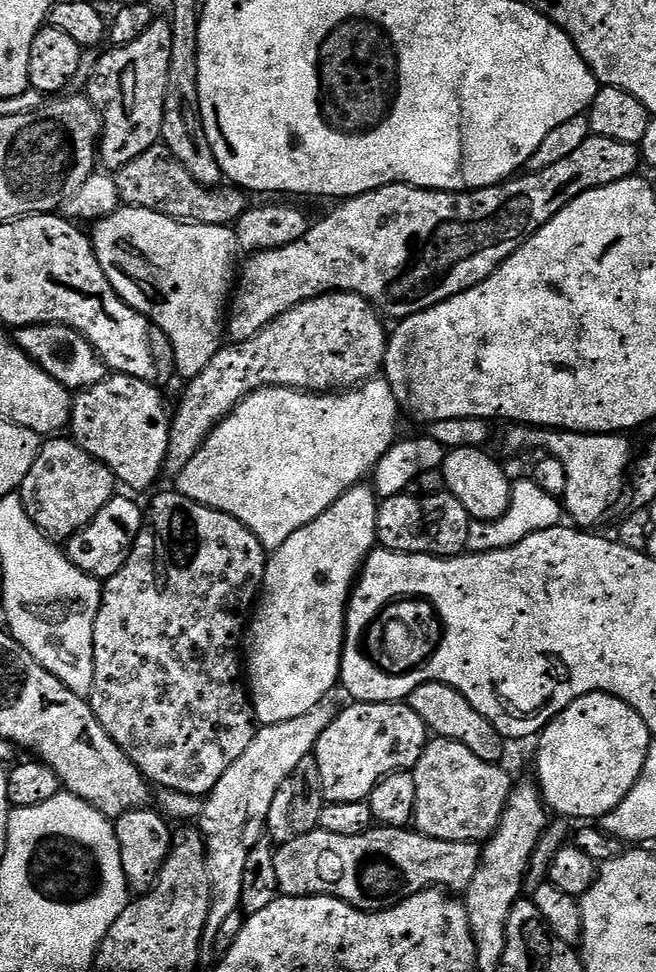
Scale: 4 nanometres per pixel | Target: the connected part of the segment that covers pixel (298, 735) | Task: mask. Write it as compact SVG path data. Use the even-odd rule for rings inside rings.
M317 706L290 722L263 725L257 731L246 754L218 778L218 786L208 793L203 801L203 815L198 820L198 828L208 848L208 873L212 883L212 909L208 915L208 925L204 931L204 944L212 946L219 927L225 924L230 914L241 911L242 877L246 875L246 858L250 850L265 835L270 802L278 794L281 786L289 783L302 758L313 755L318 738L326 726L330 726L333 709Z

